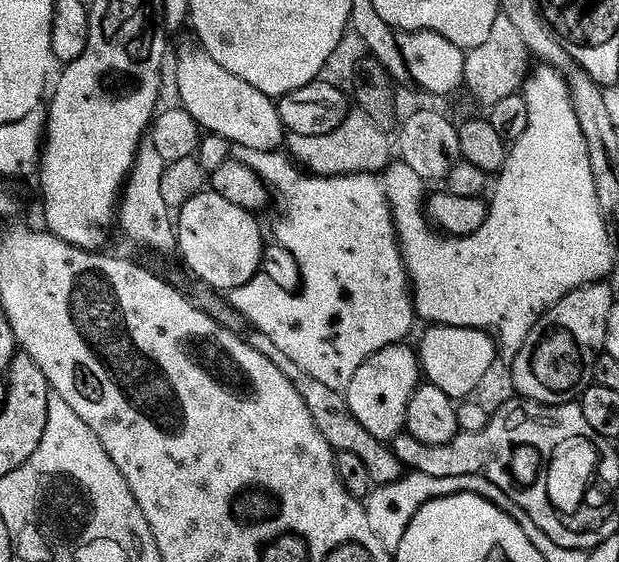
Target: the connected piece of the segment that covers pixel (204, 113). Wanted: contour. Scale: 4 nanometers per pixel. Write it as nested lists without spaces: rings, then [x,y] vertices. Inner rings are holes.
[[[203,48],[182,49],[174,71],[179,107],[185,108],[201,129],[221,136],[229,145],[241,144],[244,150],[270,152],[285,143],[286,129],[276,109],[276,100],[262,94],[262,90],[254,90],[254,86],[238,78],[238,74],[230,74],[226,66],[218,66],[218,62],[214,62]]]

